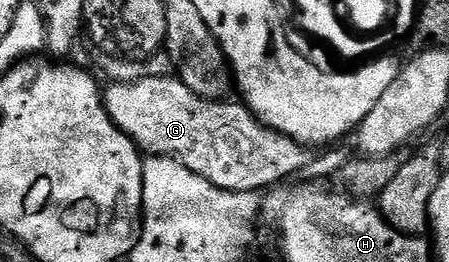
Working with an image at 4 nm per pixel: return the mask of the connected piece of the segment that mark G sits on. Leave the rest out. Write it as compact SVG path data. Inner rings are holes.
M153 75L132 83L113 81L108 85L110 87L106 86L103 91L107 113L115 121L117 128L131 137L138 149L149 157L175 157L183 166L191 169L191 173L199 173L199 177L211 181L211 185L219 189L264 192L292 180L299 169L303 169L303 165L311 162L310 148L266 127L253 116L244 102L204 99L191 93L191 89L187 89L187 85L183 85L180 79L164 75Z

